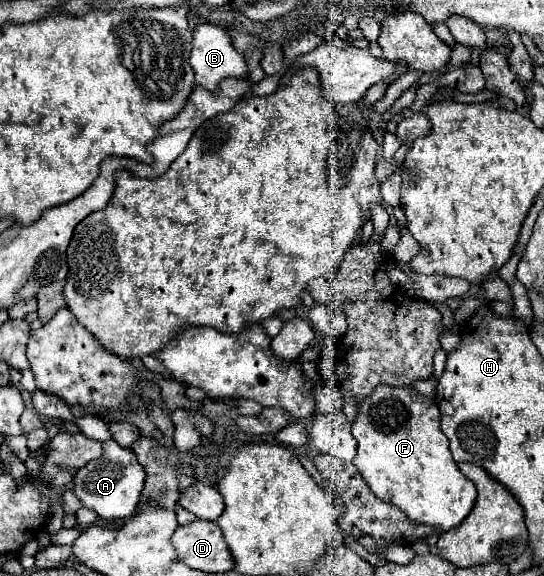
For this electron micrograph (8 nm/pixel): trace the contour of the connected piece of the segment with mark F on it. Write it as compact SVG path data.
M377 387L359 407L353 423L353 437L357 439L357 455L353 465L359 469L369 489L383 501L397 505L411 521L429 525L437 531L449 531L461 525L461 521L471 513L477 497L475 485L463 477L451 457L449 439L441 433L441 415L437 403L421 395L415 387Z

